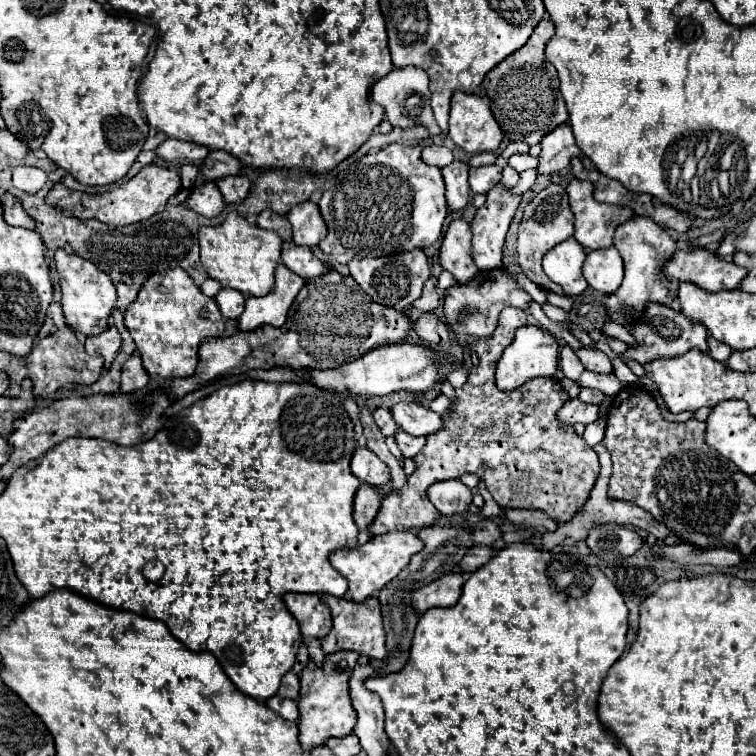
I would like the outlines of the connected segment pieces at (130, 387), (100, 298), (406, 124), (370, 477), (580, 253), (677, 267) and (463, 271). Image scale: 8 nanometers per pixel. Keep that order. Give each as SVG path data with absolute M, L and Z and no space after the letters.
M134 353L128 357L128 361L122 365L122 379L120 379L120 391L122 393L134 393L142 391L148 385L150 377L146 369L142 367L140 357Z
M56 249L54 263L60 275L60 289L62 289L62 309L66 323L74 327L82 335L98 335L102 329L108 327L108 317L114 309L116 289L108 277L108 273L100 271L94 263L78 257L74 251Z
M392 69L388 77L382 77L372 87L372 99L384 107L386 119L392 127L398 129L412 129L416 125L424 125L430 135L440 135L441 129L434 119L430 107L430 89L428 89L428 75L422 69Z
M358 447L352 455L350 465L352 465L352 473L360 481L370 483L372 487L380 487L390 481L390 469L368 447Z
M574 237L566 239L562 245L550 249L546 253L542 265L544 273L558 283L566 295L580 295L588 289L588 283L582 275L582 265L584 265L586 249L574 241Z
M694 249L690 253L678 251L664 265L664 275L676 281L690 281L704 291L732 291L746 277L746 269L736 267L706 249Z
M454 219L448 225L448 231L442 239L440 245L440 265L450 271L458 283L472 281L474 275L478 273L474 261L472 261L472 251L470 251L470 225L464 219Z

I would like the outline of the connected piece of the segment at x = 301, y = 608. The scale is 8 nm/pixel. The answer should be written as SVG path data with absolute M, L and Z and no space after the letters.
M286 593L284 603L288 611L300 625L302 637L306 643L310 639L320 639L330 631L332 617L326 603L322 603L320 595L316 593Z

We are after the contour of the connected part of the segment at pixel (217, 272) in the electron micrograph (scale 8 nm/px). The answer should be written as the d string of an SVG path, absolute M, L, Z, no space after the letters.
M236 211L228 213L222 225L202 227L198 231L200 249L202 249L202 265L208 277L216 279L222 287L238 289L244 295L262 297L270 293L274 285L274 269L280 261L282 239L274 231L264 231L258 225L250 225Z

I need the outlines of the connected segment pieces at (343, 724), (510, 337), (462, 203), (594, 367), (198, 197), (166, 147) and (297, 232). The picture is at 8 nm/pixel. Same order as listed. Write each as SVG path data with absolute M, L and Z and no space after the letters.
M340 651L340 653L330 653L326 655L328 659L342 657L342 669L328 661L326 665L318 667L314 661L308 661L308 667L302 669L300 673L300 697L298 697L298 709L300 709L300 721L298 721L298 739L304 751L312 751L320 745L326 743L330 737L346 737L352 733L356 725L356 711L352 707L350 691L348 691L348 679L358 663L358 653L356 651Z
M506 307L490 341L470 341L470 349L480 357L480 367L470 369L466 383L456 389L458 401L442 415L444 427L428 435L428 443L414 457L416 471L408 477L406 485L400 491L388 493L382 501L370 525L372 537L434 525L440 513L427 497L428 487L444 479L458 479L464 473L476 473L484 479L500 507L538 509L558 523L570 521L582 509L600 473L600 465L596 451L572 427L558 427L556 411L568 401L568 393L552 377L532 379L512 393L502 393L494 385L492 359L502 355L514 341L516 329L526 323L526 311Z
M452 161L442 169L446 183L446 201L452 211L464 211L470 203L470 187L468 187L468 165L462 161Z
M582 347L576 351L576 355L588 371L594 371L594 373L610 373L612 371L612 363L610 363L608 355L602 351Z
M206 181L196 187L192 187L190 197L188 197L190 209L204 217L216 217L224 209L224 199L216 187L216 183Z
M166 139L156 147L156 153L160 159L164 161L196 161L196 159L204 159L208 155L210 149L200 147L200 145L190 145L186 141L174 141L174 139Z
M310 201L294 205L286 217L292 225L292 237L296 245L316 247L326 237L326 225L318 205Z

